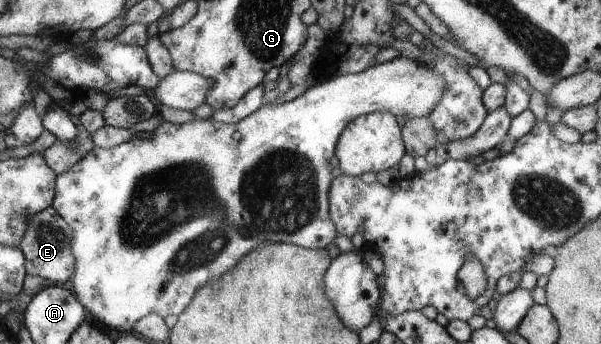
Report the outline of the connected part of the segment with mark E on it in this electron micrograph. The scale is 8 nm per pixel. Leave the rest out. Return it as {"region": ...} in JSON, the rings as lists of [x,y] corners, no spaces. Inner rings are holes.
{"region":[[[52,205],[35,217],[29,217],[24,241],[19,245],[27,260],[25,272],[41,277],[41,279],[49,279],[52,285],[65,285],[76,271],[76,257],[71,251],[73,232],[68,221],[58,211],[55,211]]]}

